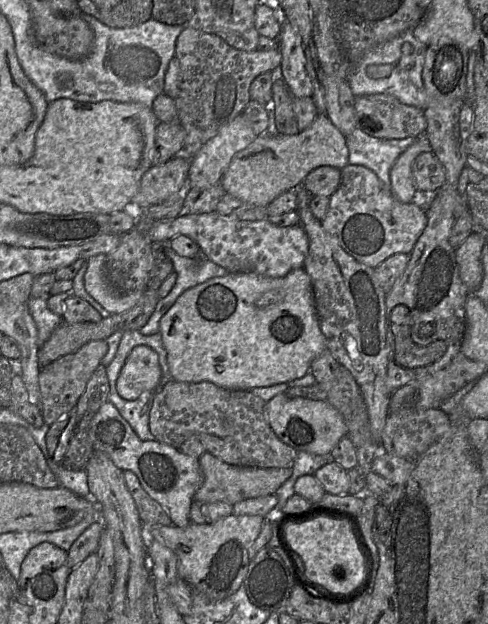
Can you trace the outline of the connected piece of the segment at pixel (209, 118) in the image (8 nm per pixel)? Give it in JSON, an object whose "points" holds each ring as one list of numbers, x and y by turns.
{"points":[[186,26,177,38,175,56,180,64,180,83,174,102,178,112,178,121,185,131,183,153,189,157,195,155,225,124,243,111,251,100,249,88,252,81,262,73,277,71,282,61,279,47,268,51,256,49,247,52,230,46,216,35,204,33,189,26]]}

